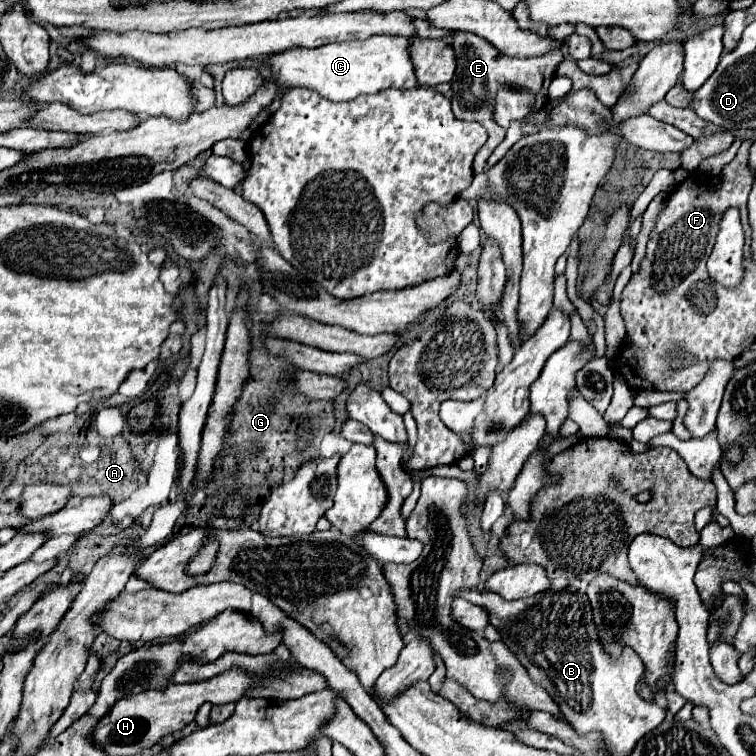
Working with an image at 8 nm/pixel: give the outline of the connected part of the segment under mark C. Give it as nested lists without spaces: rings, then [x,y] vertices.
[[[375,35],[365,41],[343,41],[343,43],[329,43],[317,49],[293,49],[289,53],[275,53],[275,57],[265,57],[261,65],[273,73],[279,87],[307,87],[329,101],[351,101],[359,97],[361,93],[377,93],[377,91],[389,89],[391,85],[395,89],[417,87],[417,79],[415,79],[413,65],[409,59],[409,45],[411,41],[403,37]]]

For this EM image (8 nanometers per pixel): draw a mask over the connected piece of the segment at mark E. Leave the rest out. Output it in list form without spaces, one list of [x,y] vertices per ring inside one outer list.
[[[457,31],[453,35],[453,49],[455,49],[455,59],[457,59],[457,71],[453,77],[453,95],[451,95],[453,113],[459,119],[481,123],[489,133],[487,143],[475,155],[475,173],[483,173],[489,155],[505,139],[505,129],[501,129],[501,125],[497,125],[493,121],[493,97],[503,87],[505,89],[507,87],[523,89],[527,93],[533,93],[533,99],[535,99],[533,109],[543,107],[547,101],[547,87],[555,75],[555,67],[563,59],[563,51],[551,51],[551,53],[545,53],[539,57],[517,59],[517,57],[509,57],[509,55],[497,51],[489,41],[477,37],[473,33],[465,33],[465,31]]]

